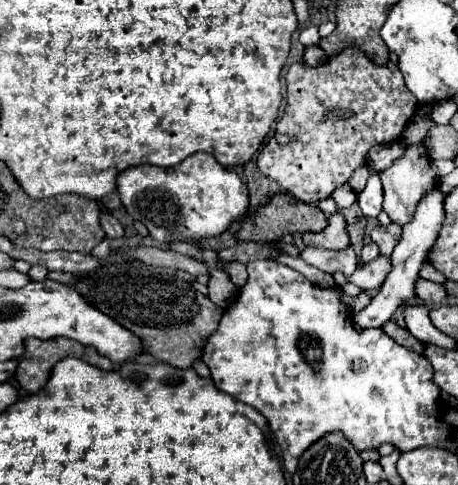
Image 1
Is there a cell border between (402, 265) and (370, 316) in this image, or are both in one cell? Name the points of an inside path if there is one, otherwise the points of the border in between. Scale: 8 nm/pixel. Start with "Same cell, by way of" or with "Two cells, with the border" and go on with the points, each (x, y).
Same cell, by way of (393, 294)

